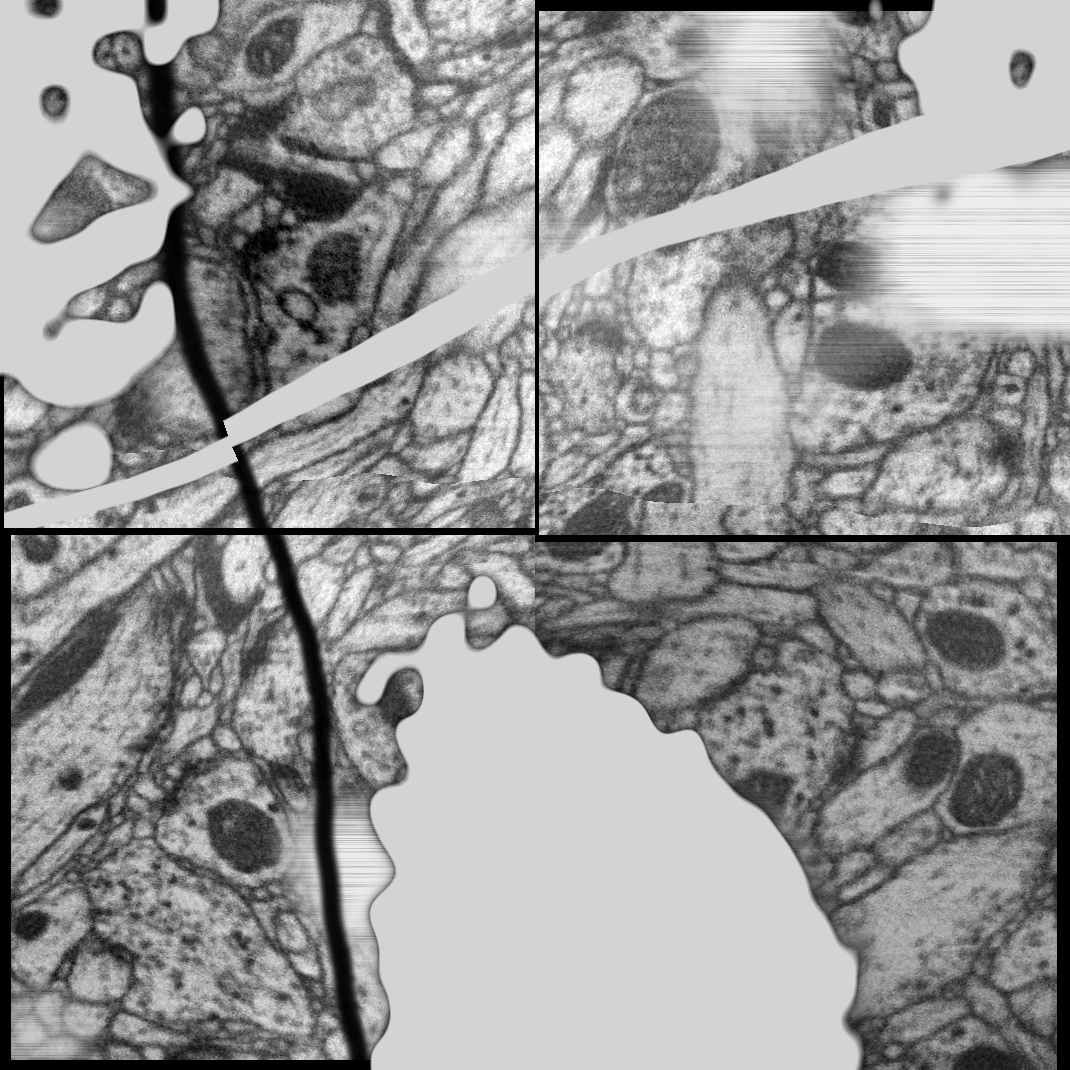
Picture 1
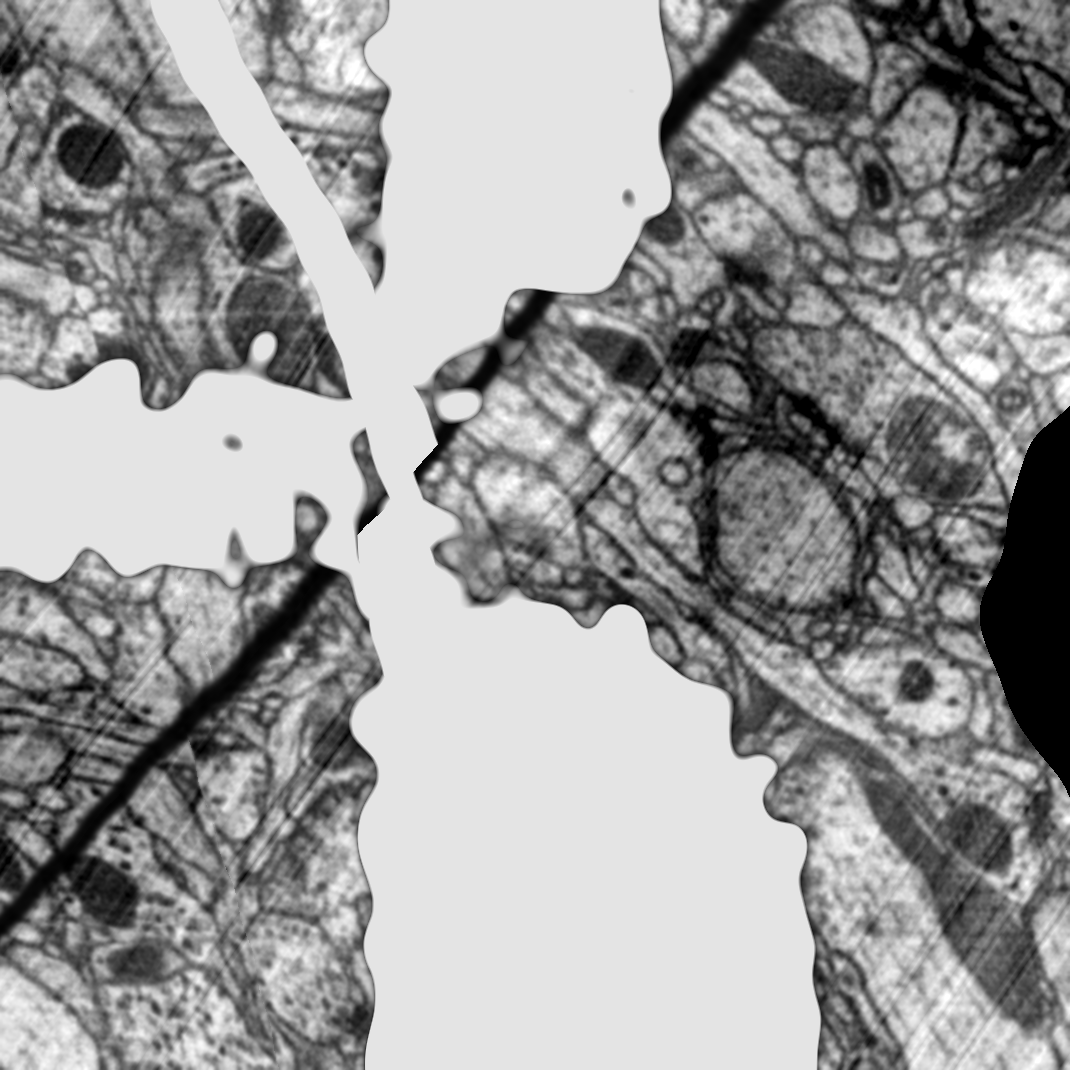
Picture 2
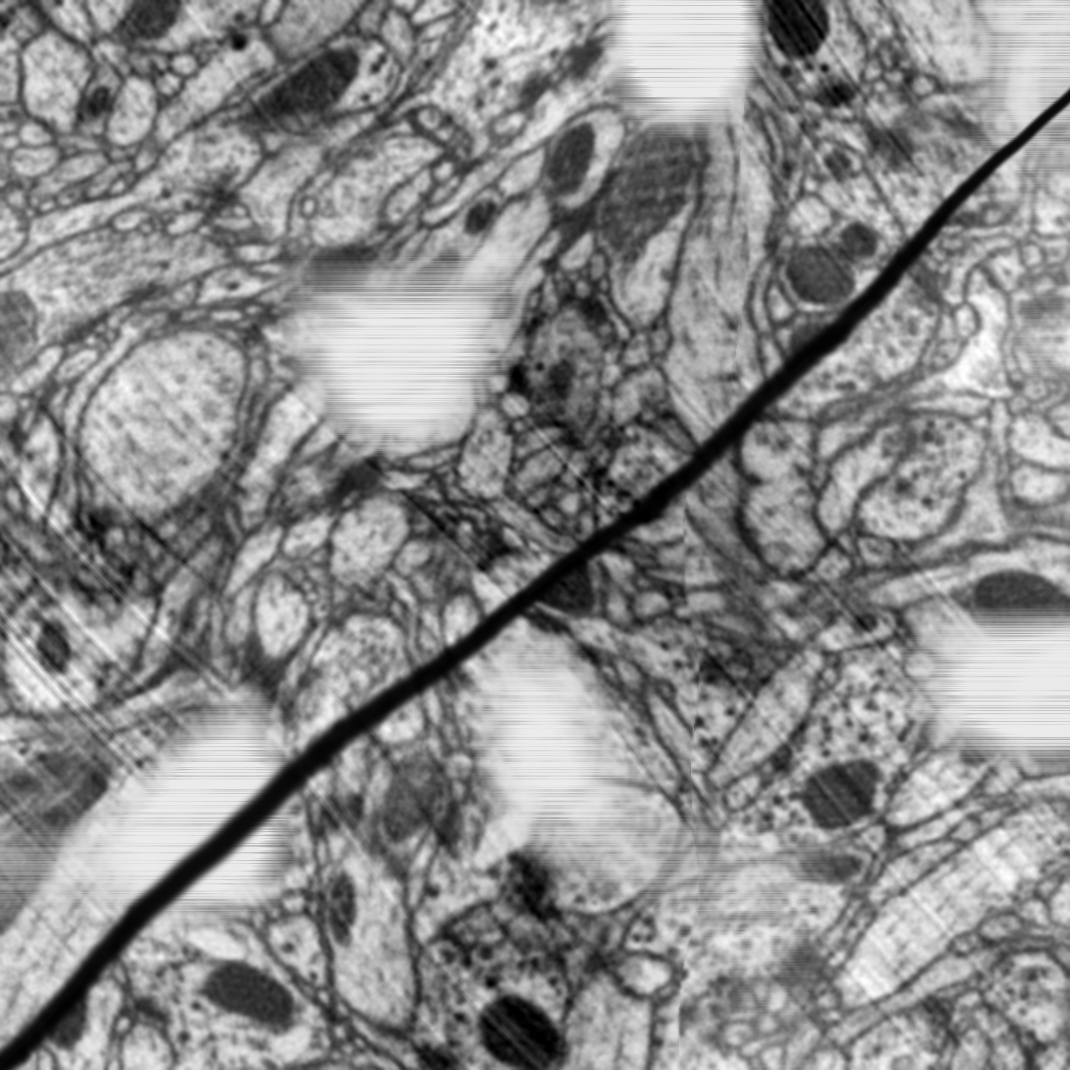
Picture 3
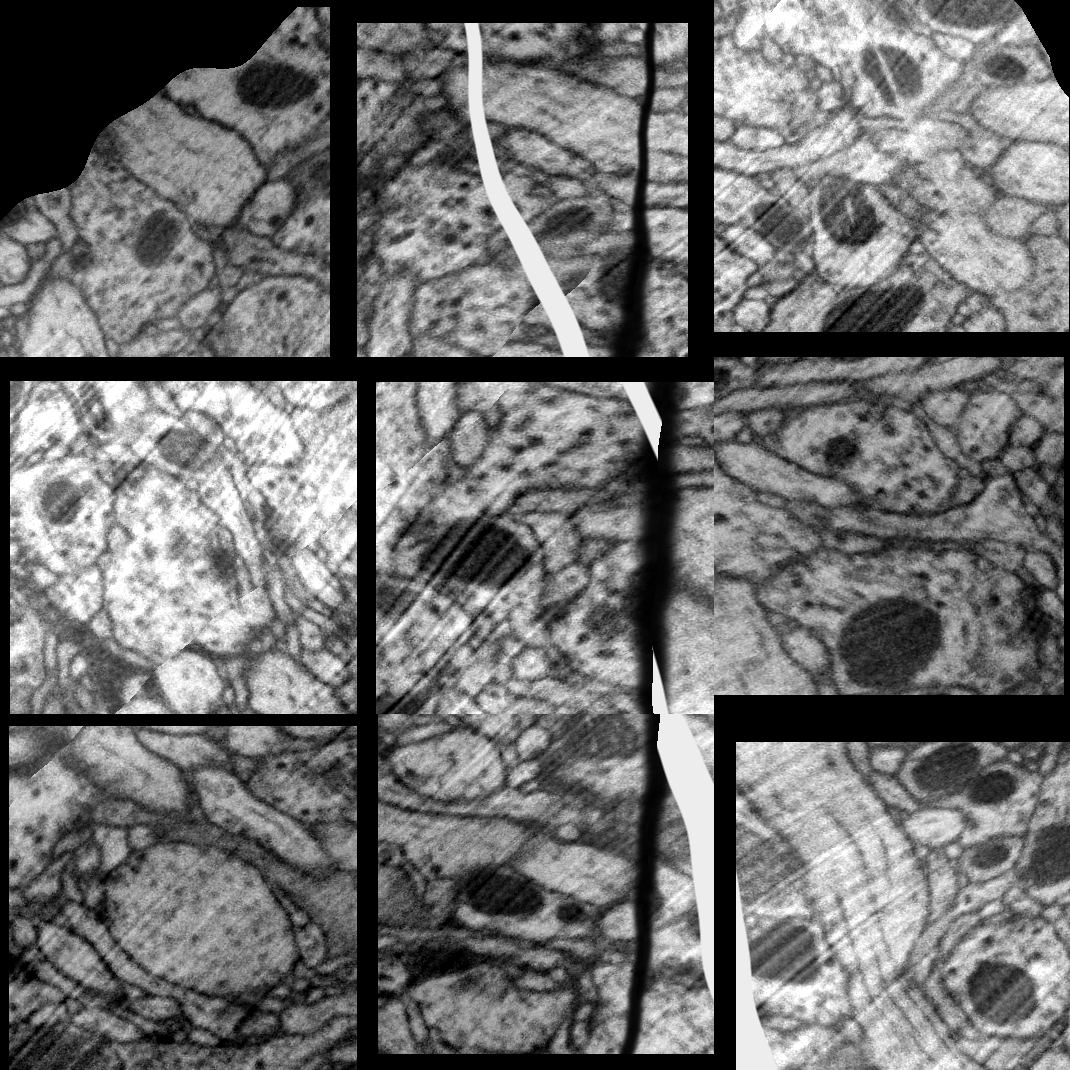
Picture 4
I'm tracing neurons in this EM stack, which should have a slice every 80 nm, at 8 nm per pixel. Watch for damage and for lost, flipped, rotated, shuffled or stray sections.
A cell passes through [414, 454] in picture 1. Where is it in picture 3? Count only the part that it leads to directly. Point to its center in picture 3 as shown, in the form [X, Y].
[423, 462]

